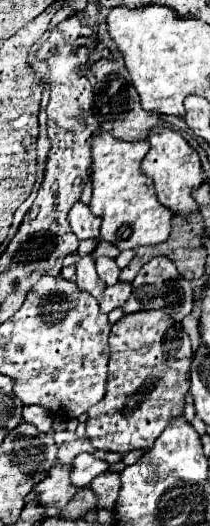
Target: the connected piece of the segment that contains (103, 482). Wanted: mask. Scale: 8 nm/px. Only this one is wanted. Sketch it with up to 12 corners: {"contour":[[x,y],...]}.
{"contour":[[119,472],[95,476],[91,490],[99,510],[113,510]]}

